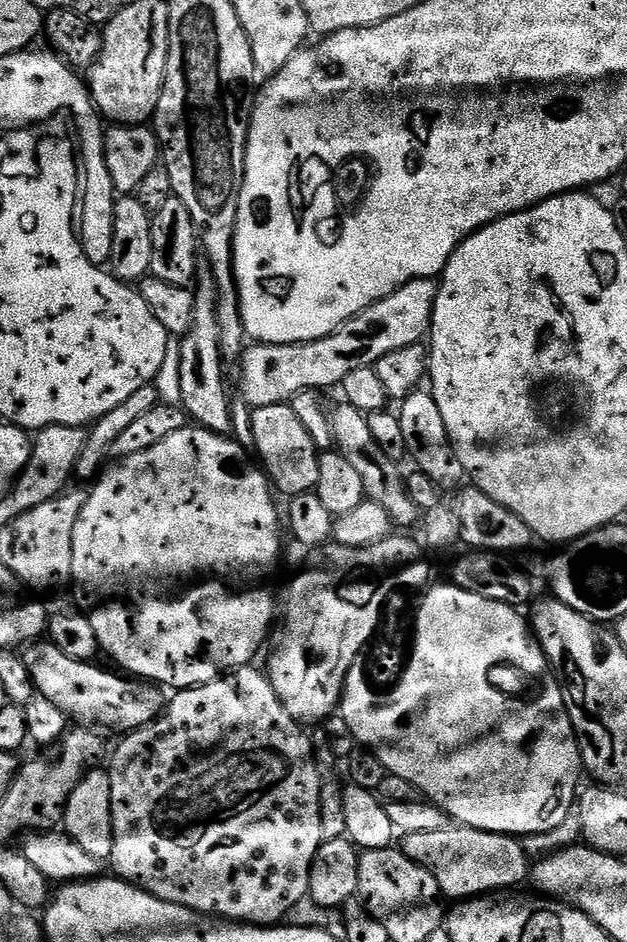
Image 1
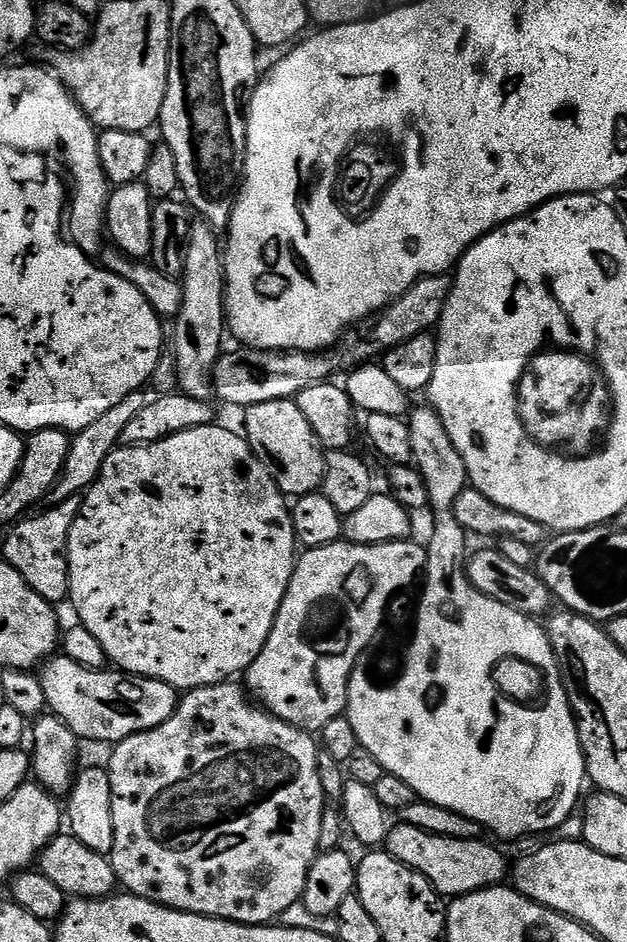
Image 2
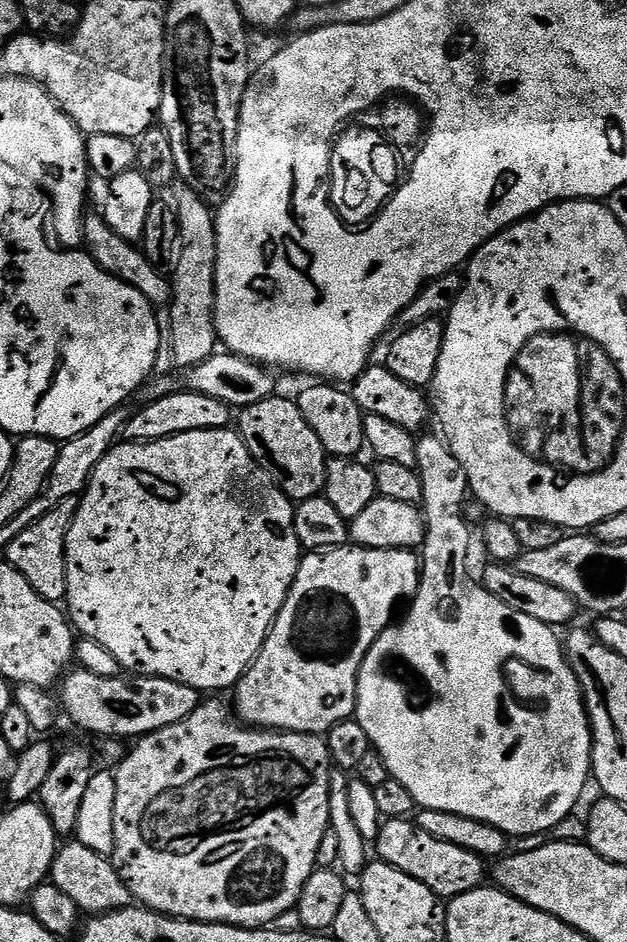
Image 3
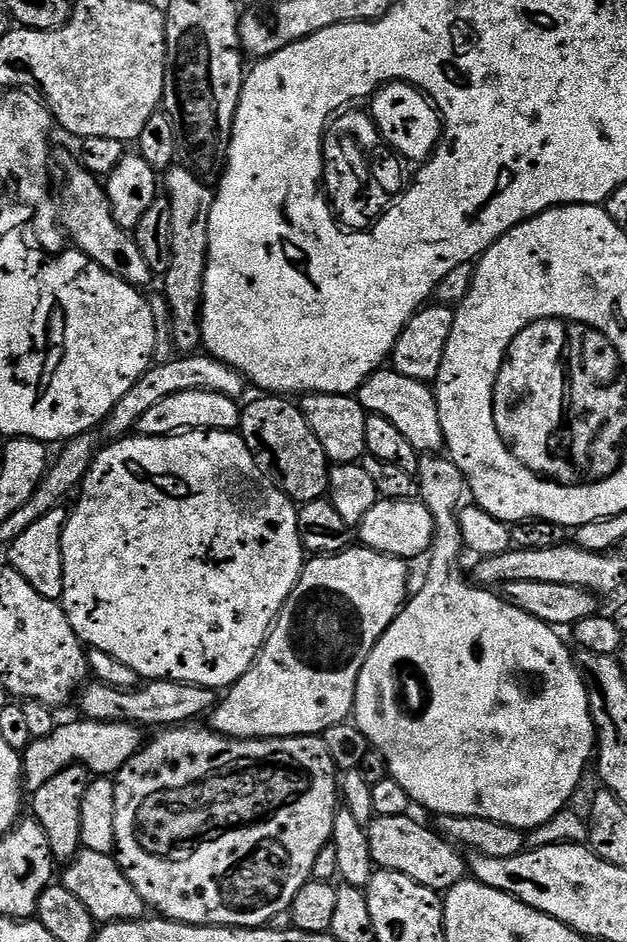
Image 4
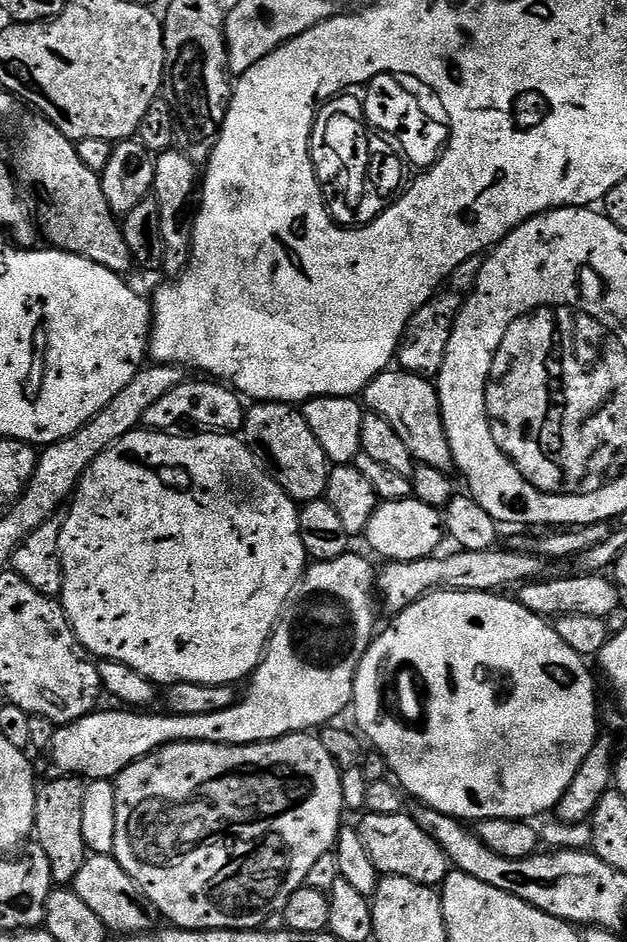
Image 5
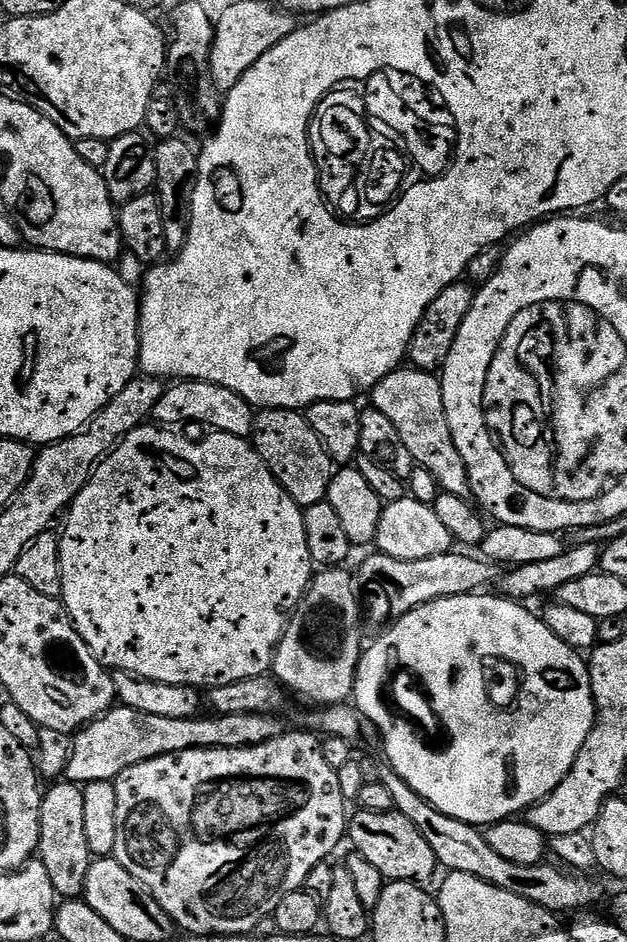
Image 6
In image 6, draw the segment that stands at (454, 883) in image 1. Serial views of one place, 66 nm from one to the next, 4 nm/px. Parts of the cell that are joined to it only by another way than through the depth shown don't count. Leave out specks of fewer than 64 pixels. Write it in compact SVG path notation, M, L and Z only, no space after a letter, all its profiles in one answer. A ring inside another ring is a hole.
M395 810L390 812L365 812L357 811L357 816L353 815L349 819L346 829L347 839L352 839L355 851L362 857L366 858L366 862L370 862L373 866L383 874L385 881L394 880L411 880L413 882L428 882L435 872L438 872L438 865L434 858L434 850L430 850L430 846L426 843L426 838L422 838L422 834L418 834L418 829L413 826L408 819Z

